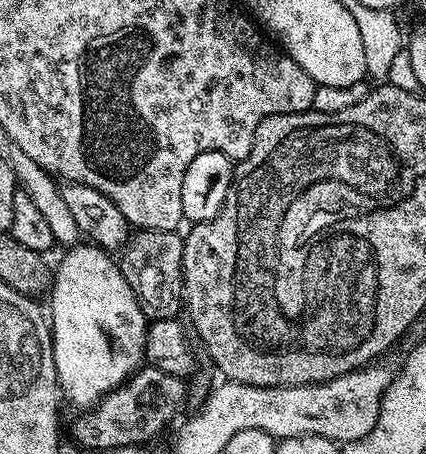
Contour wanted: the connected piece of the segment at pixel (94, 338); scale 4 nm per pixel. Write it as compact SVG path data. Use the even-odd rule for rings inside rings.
M76 244L53 270L53 285L49 290L49 325L51 328L51 351L57 368L57 380L64 399L78 408L90 408L111 390L123 385L144 361L143 345L147 339L149 320L139 307L133 288L121 276L119 263L102 246Z

